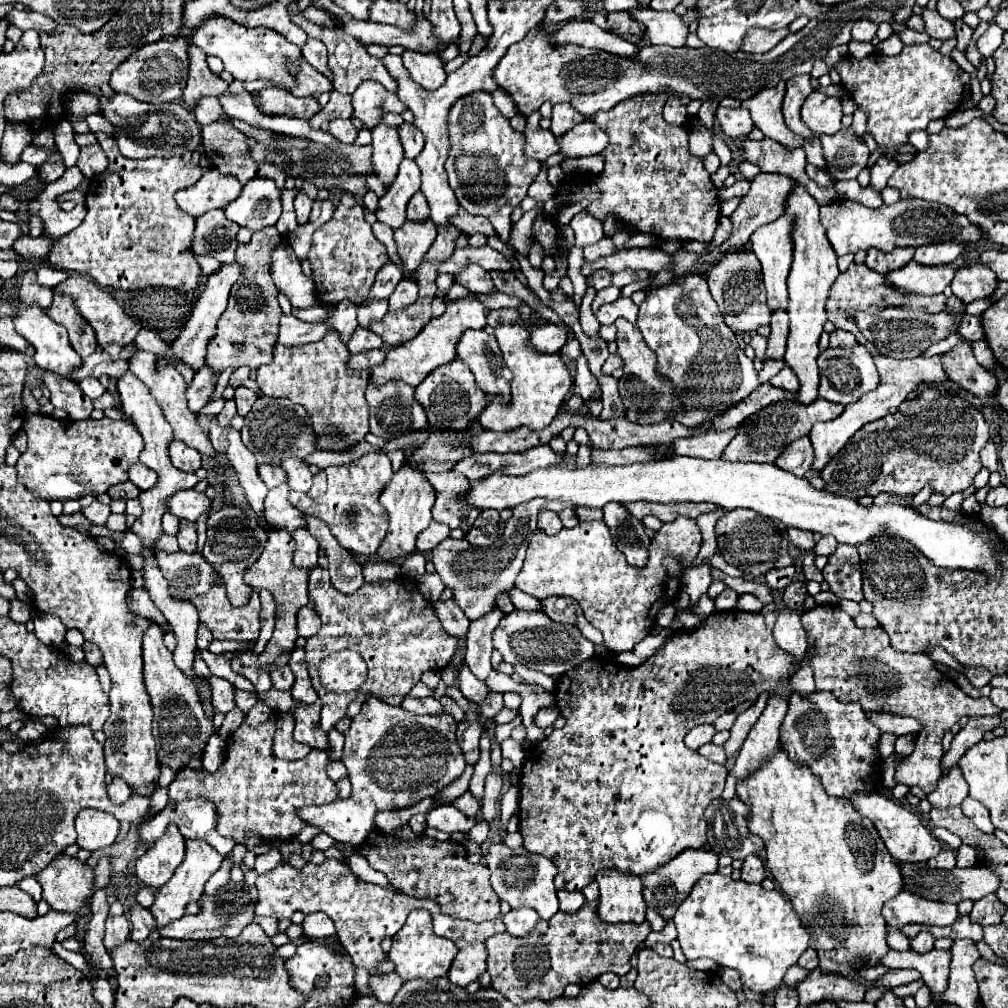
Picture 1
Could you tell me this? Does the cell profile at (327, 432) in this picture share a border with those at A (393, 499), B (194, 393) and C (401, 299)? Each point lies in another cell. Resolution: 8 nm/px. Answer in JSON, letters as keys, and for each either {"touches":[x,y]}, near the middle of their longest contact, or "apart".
{"A":"apart","B":"apart","C":"apart"}

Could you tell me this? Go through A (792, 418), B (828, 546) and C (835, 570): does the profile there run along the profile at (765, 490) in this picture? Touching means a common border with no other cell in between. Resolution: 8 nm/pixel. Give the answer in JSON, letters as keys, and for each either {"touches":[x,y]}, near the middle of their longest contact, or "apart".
{"A":{"touches":[747,461]},"B":{"touches":[832,536]},"C":{"touches":[847,544]}}

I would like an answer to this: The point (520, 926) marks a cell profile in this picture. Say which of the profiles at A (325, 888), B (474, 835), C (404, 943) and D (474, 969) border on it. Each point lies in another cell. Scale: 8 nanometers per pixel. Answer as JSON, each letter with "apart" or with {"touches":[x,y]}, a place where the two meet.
{"A":{"touches":[503,923]},"B":"apart","C":"apart","D":"apart"}

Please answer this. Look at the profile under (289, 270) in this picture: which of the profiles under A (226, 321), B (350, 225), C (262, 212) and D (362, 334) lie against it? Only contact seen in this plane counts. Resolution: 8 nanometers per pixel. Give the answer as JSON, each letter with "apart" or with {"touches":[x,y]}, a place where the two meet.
{"A":{"touches":[269,265]},"B":{"touches":[314,290]},"C":"apart","D":"apart"}

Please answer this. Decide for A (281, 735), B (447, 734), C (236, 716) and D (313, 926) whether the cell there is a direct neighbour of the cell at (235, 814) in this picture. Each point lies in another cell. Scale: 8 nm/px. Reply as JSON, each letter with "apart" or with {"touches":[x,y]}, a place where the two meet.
{"A":{"touches":[273,750]},"B":{"touches":[308,805]},"C":{"touches":[237,728]},"D":"apart"}

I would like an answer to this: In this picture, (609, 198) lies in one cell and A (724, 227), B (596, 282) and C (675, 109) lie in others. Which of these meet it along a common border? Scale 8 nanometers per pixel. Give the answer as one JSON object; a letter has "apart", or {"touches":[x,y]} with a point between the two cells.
{"A":{"touches":[715,230]},"B":"apart","C":{"touches":[664,118]}}

